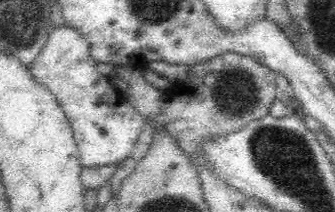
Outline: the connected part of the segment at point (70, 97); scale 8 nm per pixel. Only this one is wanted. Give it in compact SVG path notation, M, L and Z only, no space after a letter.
M54 27L42 47L37 64L29 71L59 102L73 130L82 166L99 166L131 158L142 134L144 117L110 84L110 76L98 70L85 35L74 27Z

